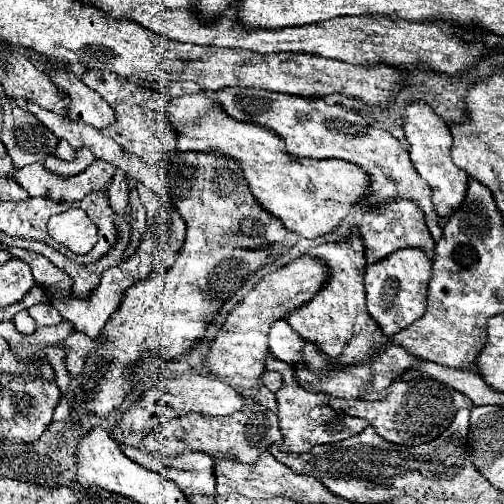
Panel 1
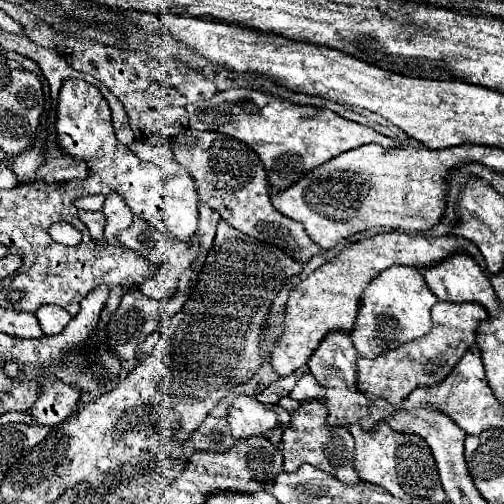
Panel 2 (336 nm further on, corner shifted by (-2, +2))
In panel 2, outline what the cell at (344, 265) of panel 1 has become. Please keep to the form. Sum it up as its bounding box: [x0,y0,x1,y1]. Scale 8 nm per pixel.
[308,331,396,429]

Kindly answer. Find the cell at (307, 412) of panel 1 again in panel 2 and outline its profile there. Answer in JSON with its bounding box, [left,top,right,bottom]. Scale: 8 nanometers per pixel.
[280,400,356,483]

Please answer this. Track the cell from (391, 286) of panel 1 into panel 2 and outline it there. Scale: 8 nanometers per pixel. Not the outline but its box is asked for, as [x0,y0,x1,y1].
[350,265,438,357]

